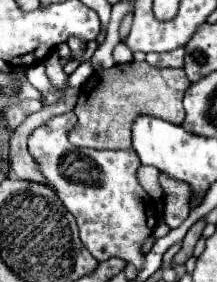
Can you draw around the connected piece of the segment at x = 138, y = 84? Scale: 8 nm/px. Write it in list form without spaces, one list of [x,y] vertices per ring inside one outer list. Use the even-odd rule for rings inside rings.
[[[130,63],[128,71],[122,65],[100,69],[80,89],[80,97],[74,107],[78,123],[70,131],[70,141],[76,147],[90,149],[128,149],[132,121],[140,113],[180,125],[184,121],[182,97],[188,85],[190,81],[182,69],[158,69],[150,67],[148,63]]]

